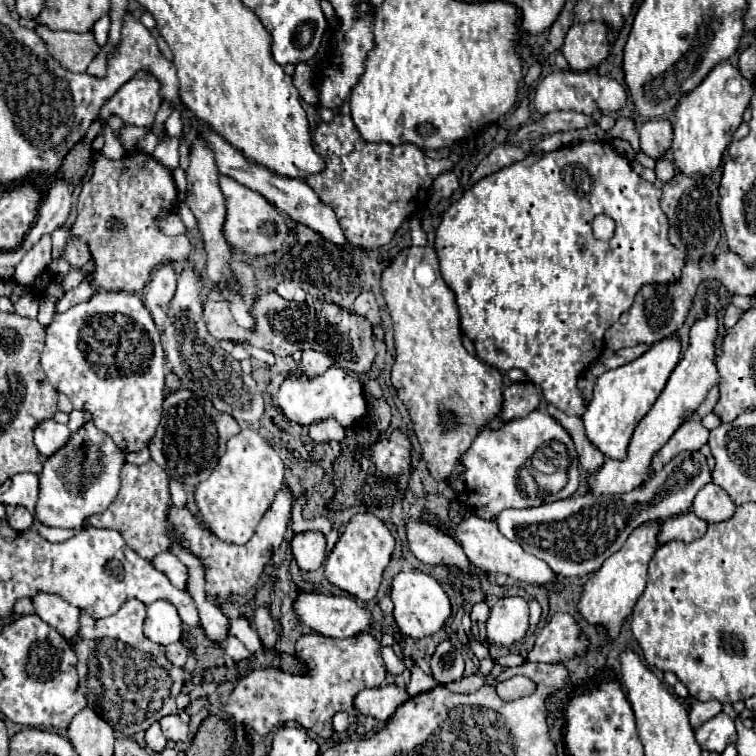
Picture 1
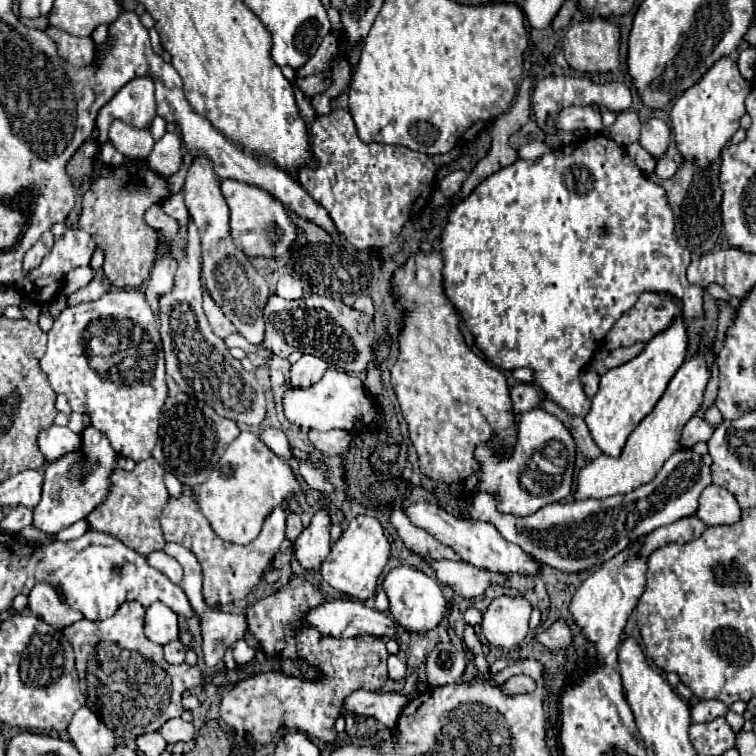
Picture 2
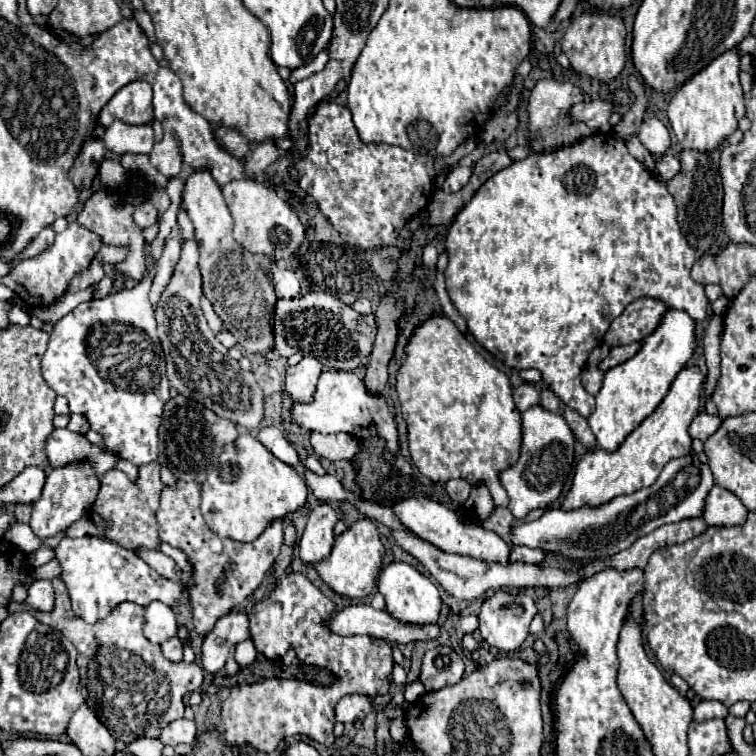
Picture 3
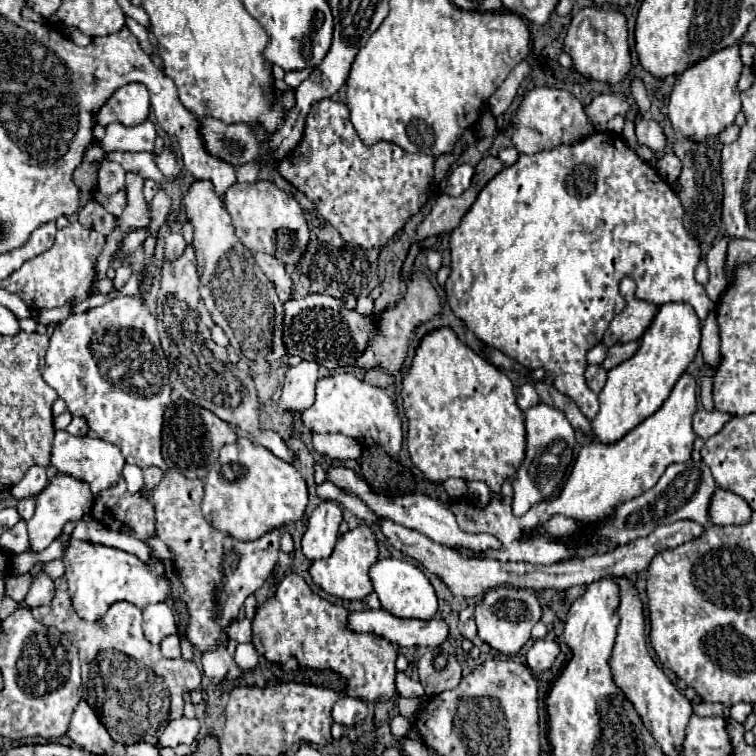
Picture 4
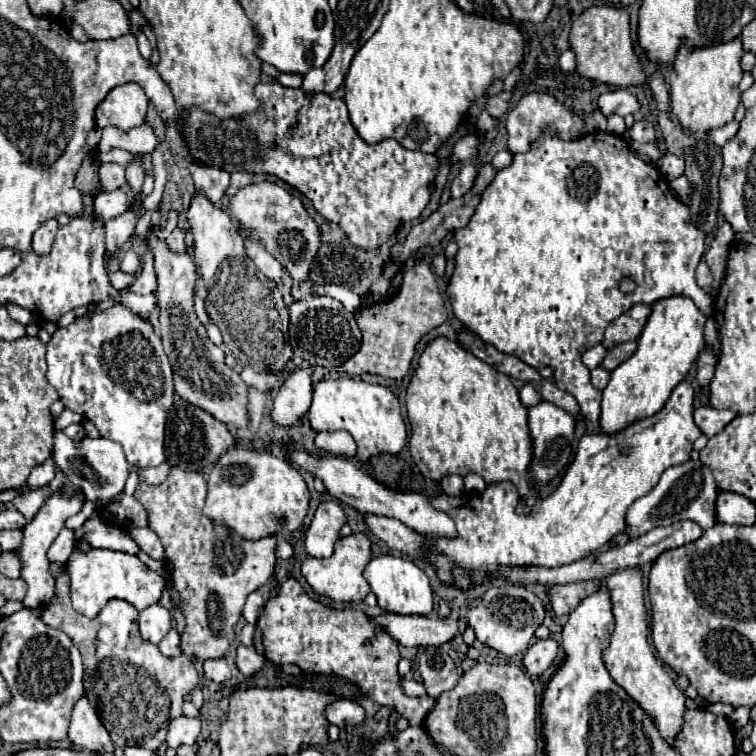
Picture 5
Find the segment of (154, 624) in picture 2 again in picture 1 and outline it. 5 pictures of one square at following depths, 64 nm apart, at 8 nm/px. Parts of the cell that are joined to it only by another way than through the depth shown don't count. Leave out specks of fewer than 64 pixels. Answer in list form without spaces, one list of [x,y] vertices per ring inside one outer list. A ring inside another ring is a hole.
[[[156,600],[148,606],[148,614],[144,620],[144,634],[156,644],[172,644],[180,640],[182,620],[176,614],[176,608],[170,602]]]

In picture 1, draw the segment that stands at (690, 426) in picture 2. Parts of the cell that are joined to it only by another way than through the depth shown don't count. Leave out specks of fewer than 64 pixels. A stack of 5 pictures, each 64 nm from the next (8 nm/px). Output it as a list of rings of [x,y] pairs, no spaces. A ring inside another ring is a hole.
[[[688,420],[684,422],[676,434],[668,440],[668,444],[660,450],[660,454],[656,454],[656,458],[652,460],[652,470],[660,470],[660,466],[664,466],[668,460],[672,460],[676,454],[680,454],[682,450],[698,450],[702,444],[706,444],[710,438],[710,432],[702,426],[700,420]]]

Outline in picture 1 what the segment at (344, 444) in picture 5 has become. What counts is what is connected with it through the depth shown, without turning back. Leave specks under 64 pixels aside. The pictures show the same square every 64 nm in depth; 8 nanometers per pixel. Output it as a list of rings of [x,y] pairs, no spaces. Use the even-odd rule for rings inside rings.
[[[320,422],[316,426],[310,426],[310,438],[314,442],[342,442],[344,440],[344,428],[338,422]]]

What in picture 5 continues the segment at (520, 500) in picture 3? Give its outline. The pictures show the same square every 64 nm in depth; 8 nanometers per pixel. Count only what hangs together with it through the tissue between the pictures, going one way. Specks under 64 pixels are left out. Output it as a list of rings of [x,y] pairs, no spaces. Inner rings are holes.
[[[540,402],[528,410],[528,424],[530,424],[532,440],[534,440],[534,460],[530,466],[530,474],[536,480],[538,488],[542,488],[546,482],[556,478],[556,474],[562,472],[566,468],[566,464],[570,462],[574,424],[576,422],[566,410],[558,408],[556,404]]]

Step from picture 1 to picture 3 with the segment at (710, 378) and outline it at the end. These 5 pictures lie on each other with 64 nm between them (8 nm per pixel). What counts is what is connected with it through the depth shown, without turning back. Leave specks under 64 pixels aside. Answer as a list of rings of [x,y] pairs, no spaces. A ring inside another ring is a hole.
[[[698,366],[684,368],[670,386],[670,392],[660,402],[660,406],[636,428],[628,434],[628,438],[614,450],[606,452],[602,448],[590,448],[580,458],[572,486],[568,494],[560,502],[560,510],[578,510],[584,506],[602,506],[616,496],[634,494],[642,488],[648,488],[656,482],[662,468],[672,458],[682,458],[692,452],[692,438],[688,434],[692,418],[700,410],[700,392],[702,392],[704,376]]]

